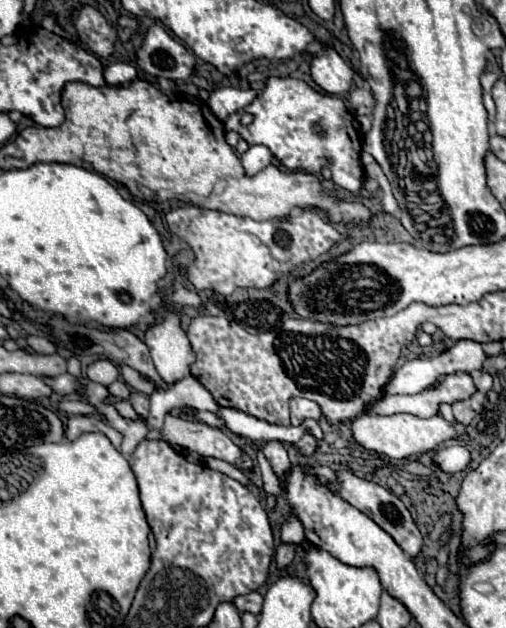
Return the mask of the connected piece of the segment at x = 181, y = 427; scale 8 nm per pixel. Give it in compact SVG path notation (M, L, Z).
M168 414L162 436L168 444L178 444L190 452L200 456L222 458L236 468L252 468L252 460L244 456L244 452L228 438L228 434L220 428L210 428L204 422L184 420Z

